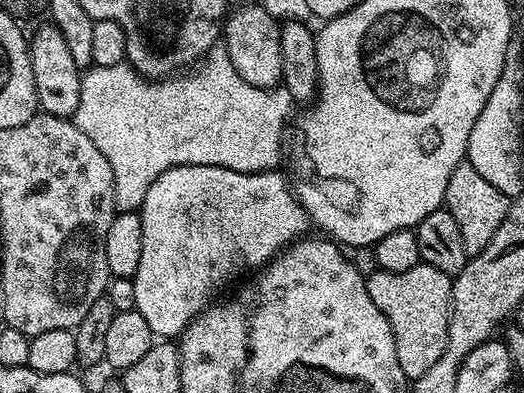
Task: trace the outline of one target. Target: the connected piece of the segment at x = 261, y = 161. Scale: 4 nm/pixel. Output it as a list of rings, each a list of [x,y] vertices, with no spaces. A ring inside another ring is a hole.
[[[218,44],[212,46],[192,68],[160,80],[143,77],[128,61],[88,67],[81,75],[79,108],[75,108],[71,120],[79,132],[84,132],[95,143],[95,148],[107,156],[107,164],[111,164],[111,172],[115,176],[114,207],[121,212],[137,212],[151,184],[155,184],[163,172],[176,166],[218,166],[248,174],[277,170],[281,162],[285,121],[293,109],[293,97],[284,84],[272,90],[247,84],[247,80],[235,72],[228,48]]]

